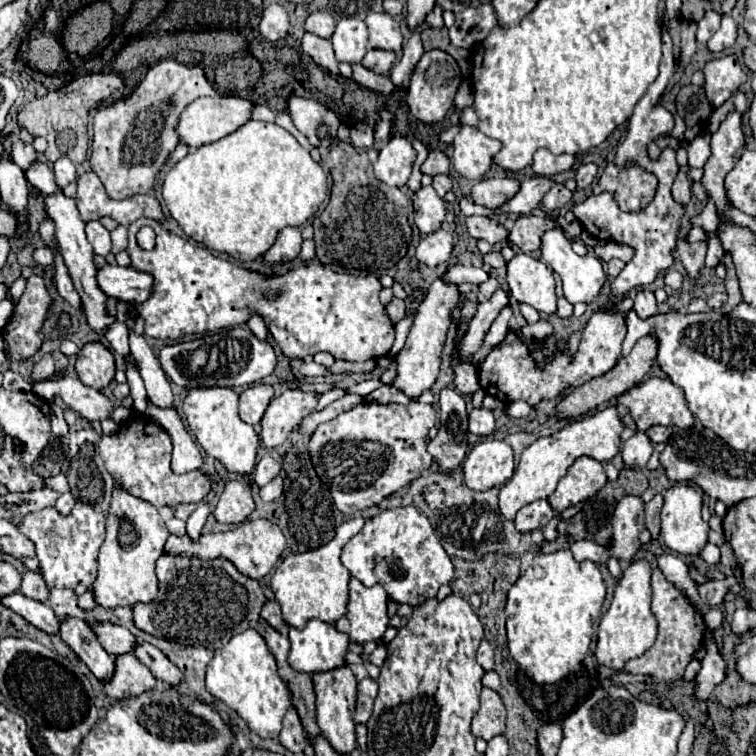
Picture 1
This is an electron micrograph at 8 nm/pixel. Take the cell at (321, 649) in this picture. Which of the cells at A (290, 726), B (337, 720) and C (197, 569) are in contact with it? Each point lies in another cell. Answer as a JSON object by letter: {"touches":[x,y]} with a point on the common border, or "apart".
{"A":"apart","B":{"touches":[329,669]},"C":{"touches":[287,659]}}

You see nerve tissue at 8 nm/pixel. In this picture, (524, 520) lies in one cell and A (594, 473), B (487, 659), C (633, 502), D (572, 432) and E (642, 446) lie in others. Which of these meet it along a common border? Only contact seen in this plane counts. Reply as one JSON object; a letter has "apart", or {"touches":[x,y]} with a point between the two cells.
{"A":{"touches":[550,505]},"B":"apart","C":"apart","D":{"touches":[527,504]},"E":"apart"}

